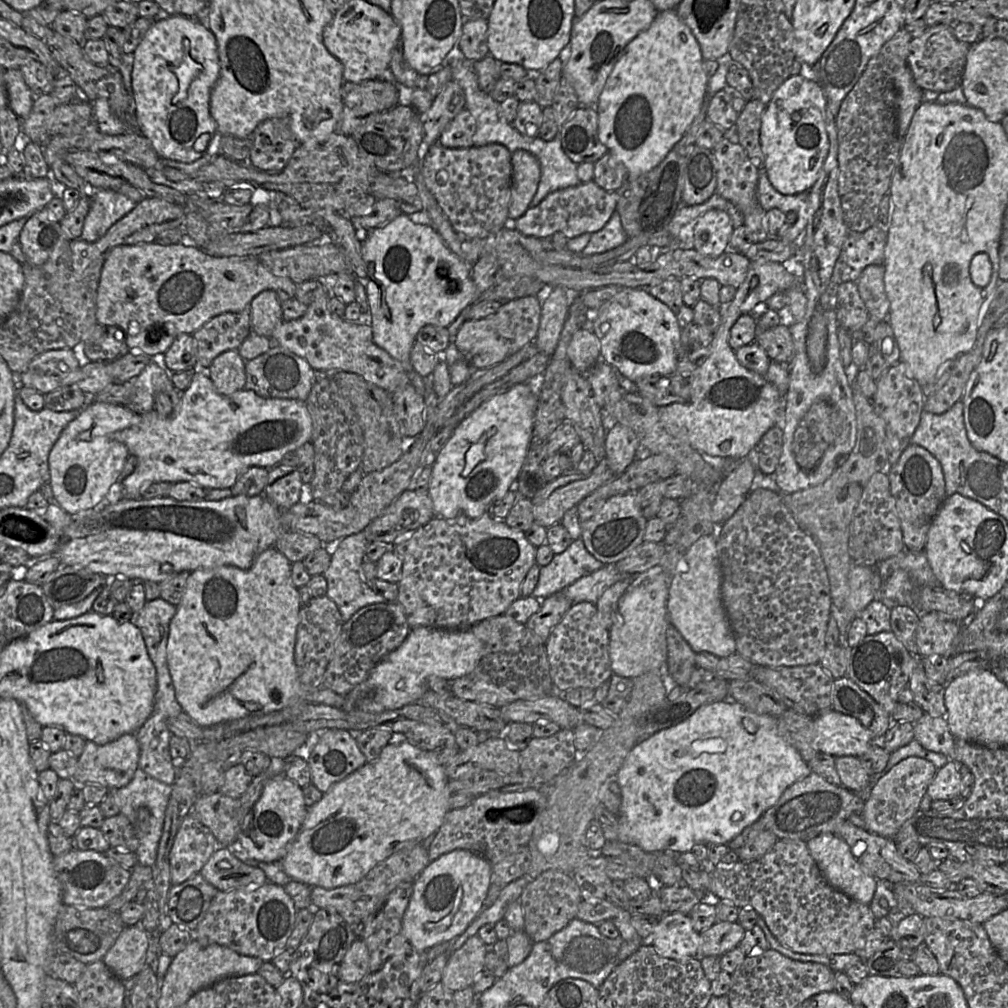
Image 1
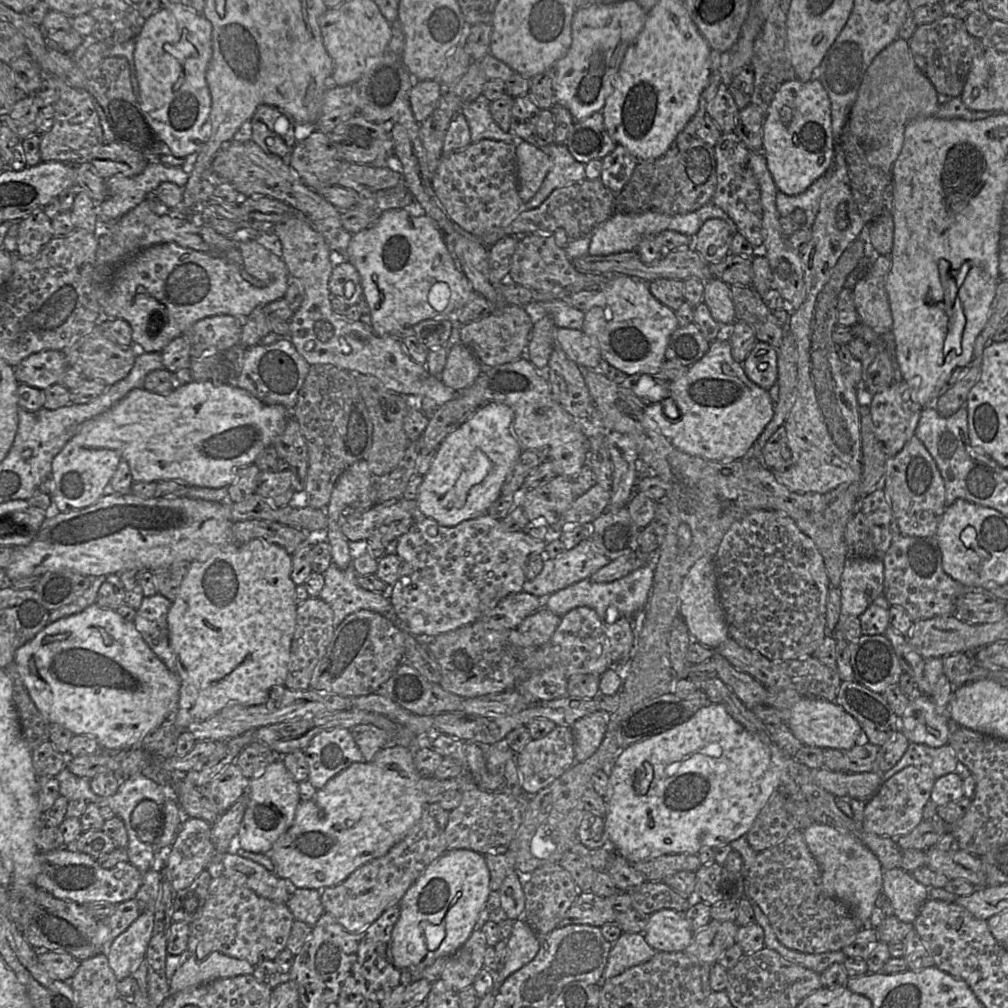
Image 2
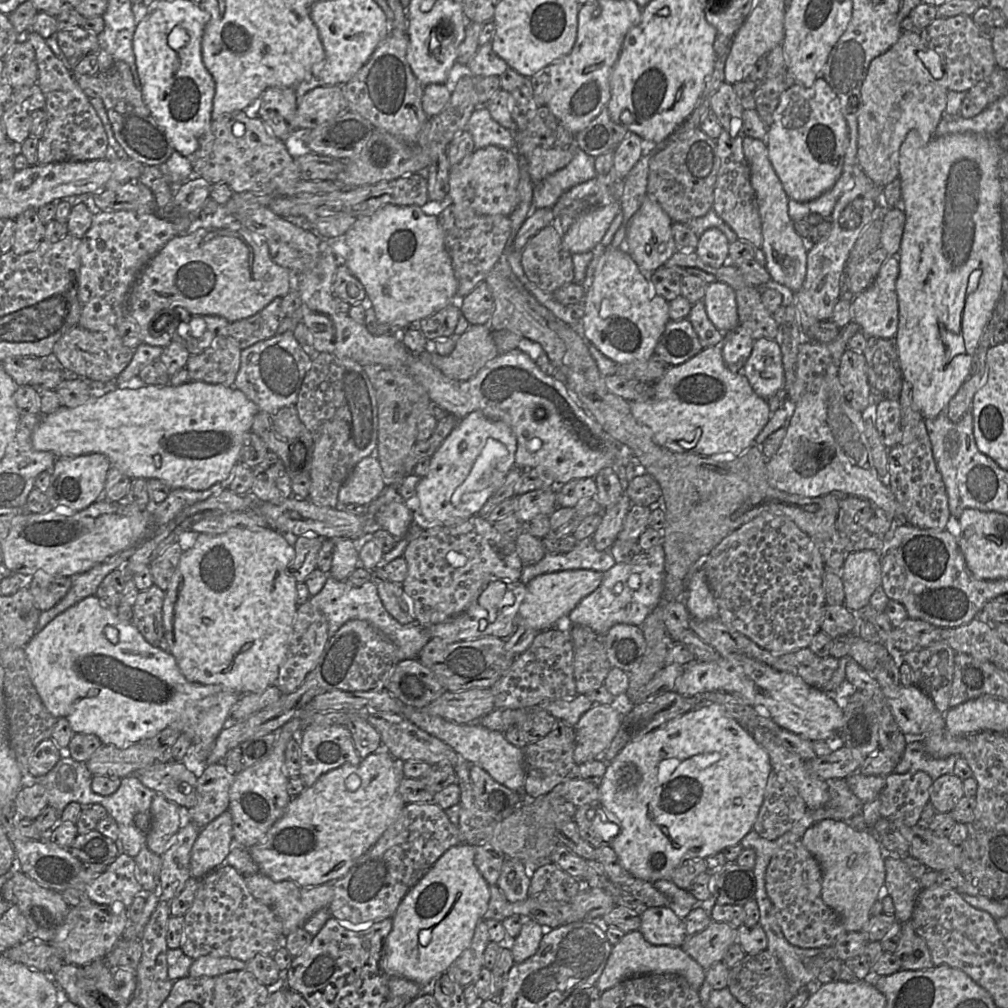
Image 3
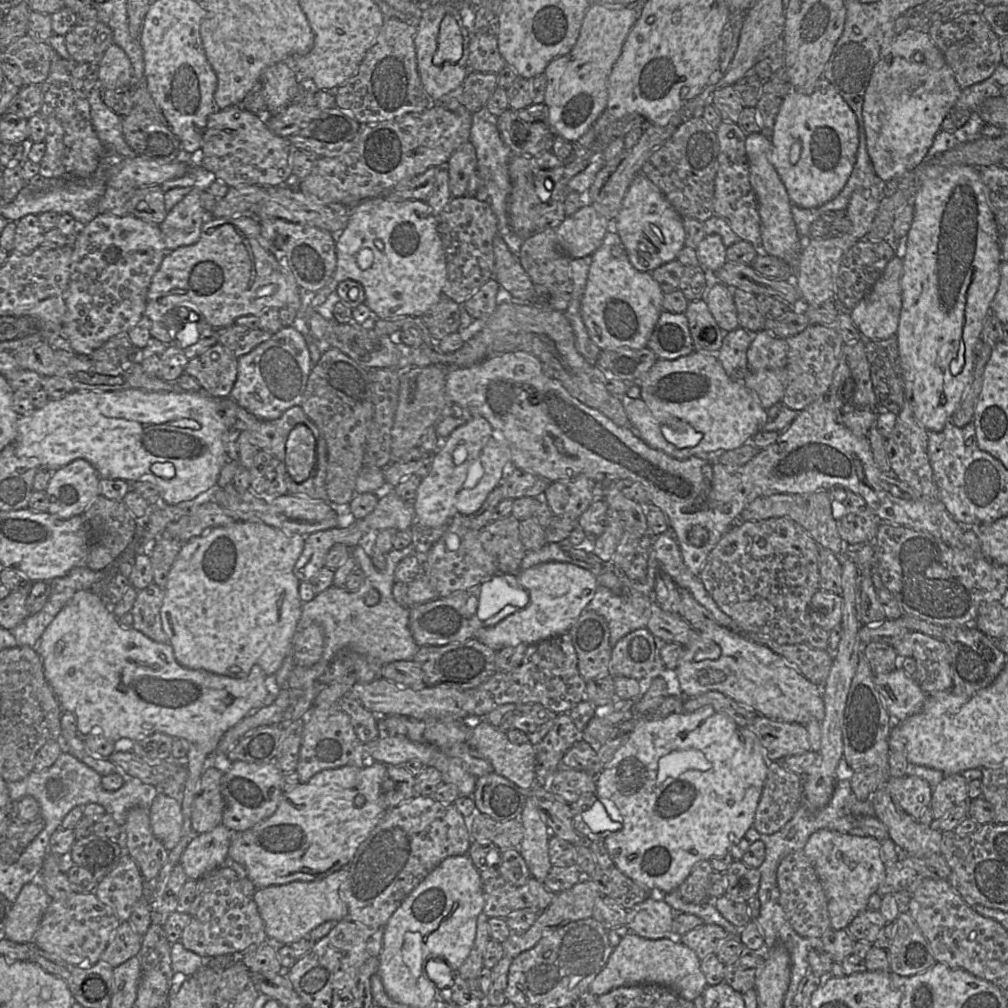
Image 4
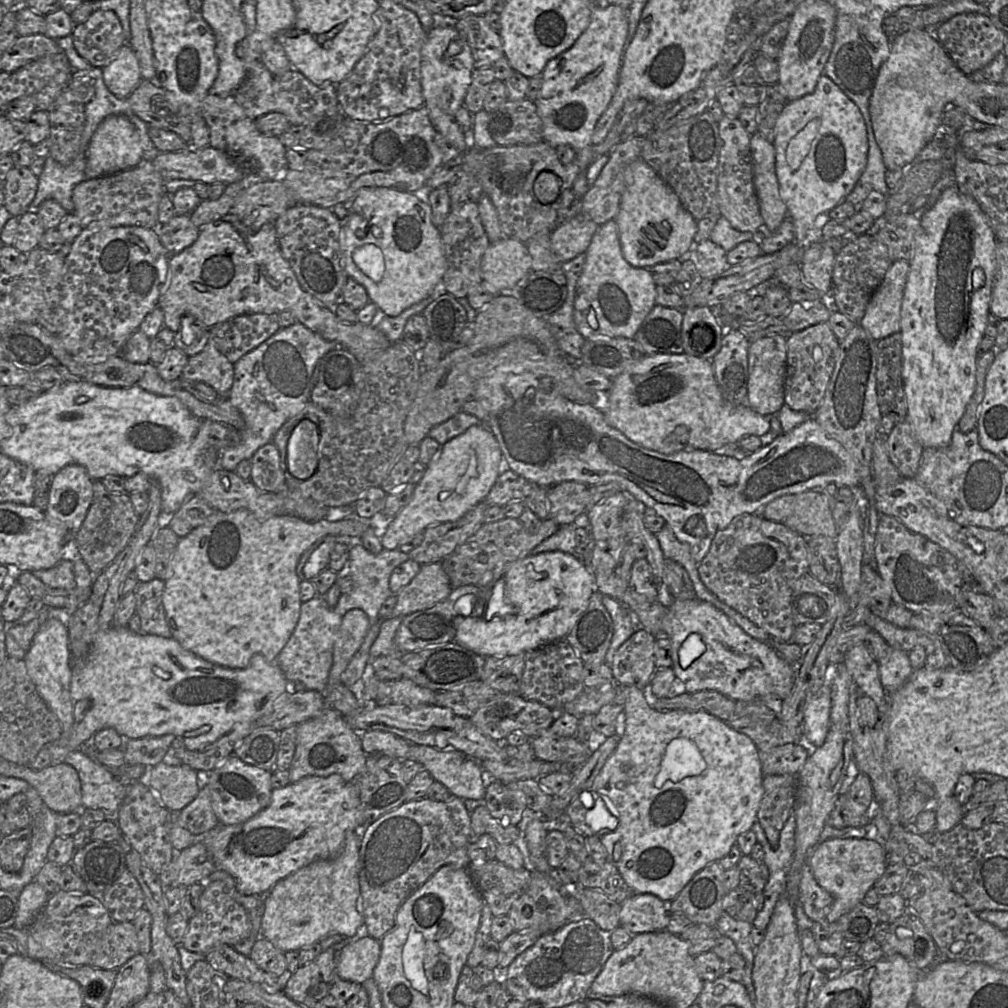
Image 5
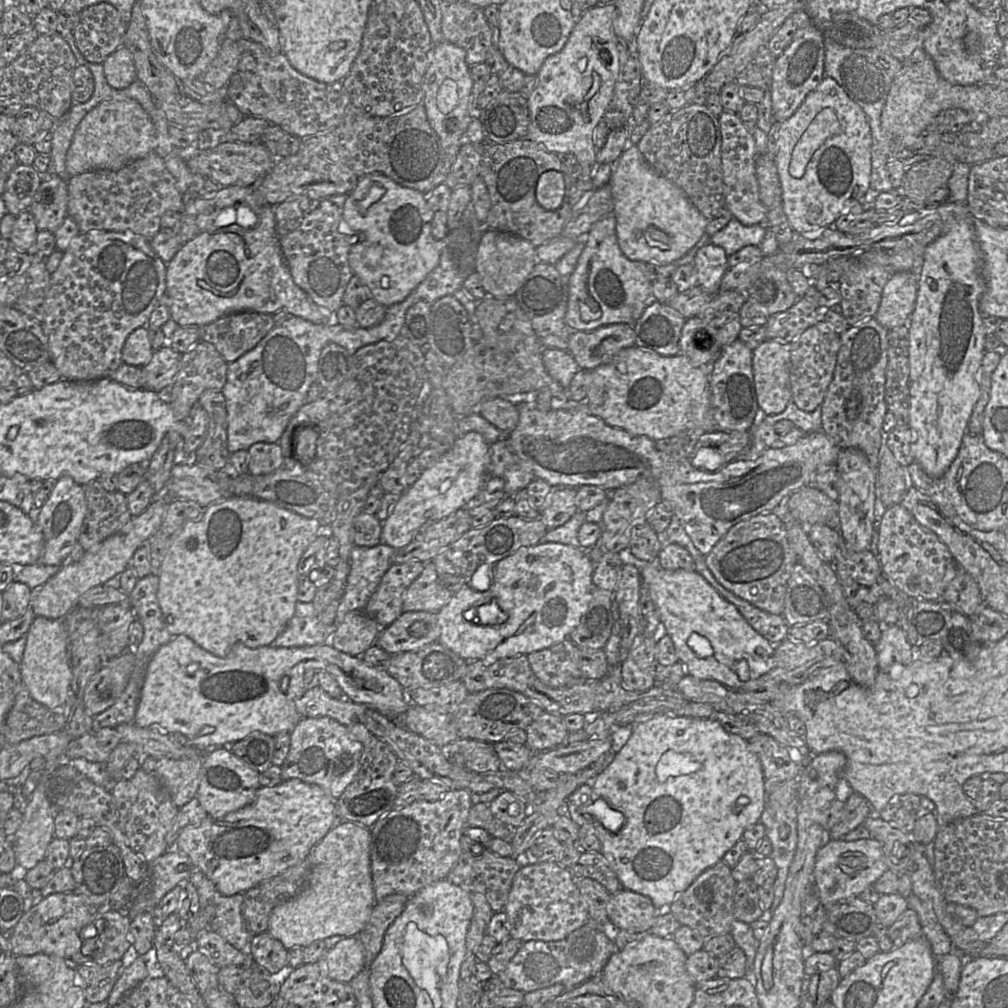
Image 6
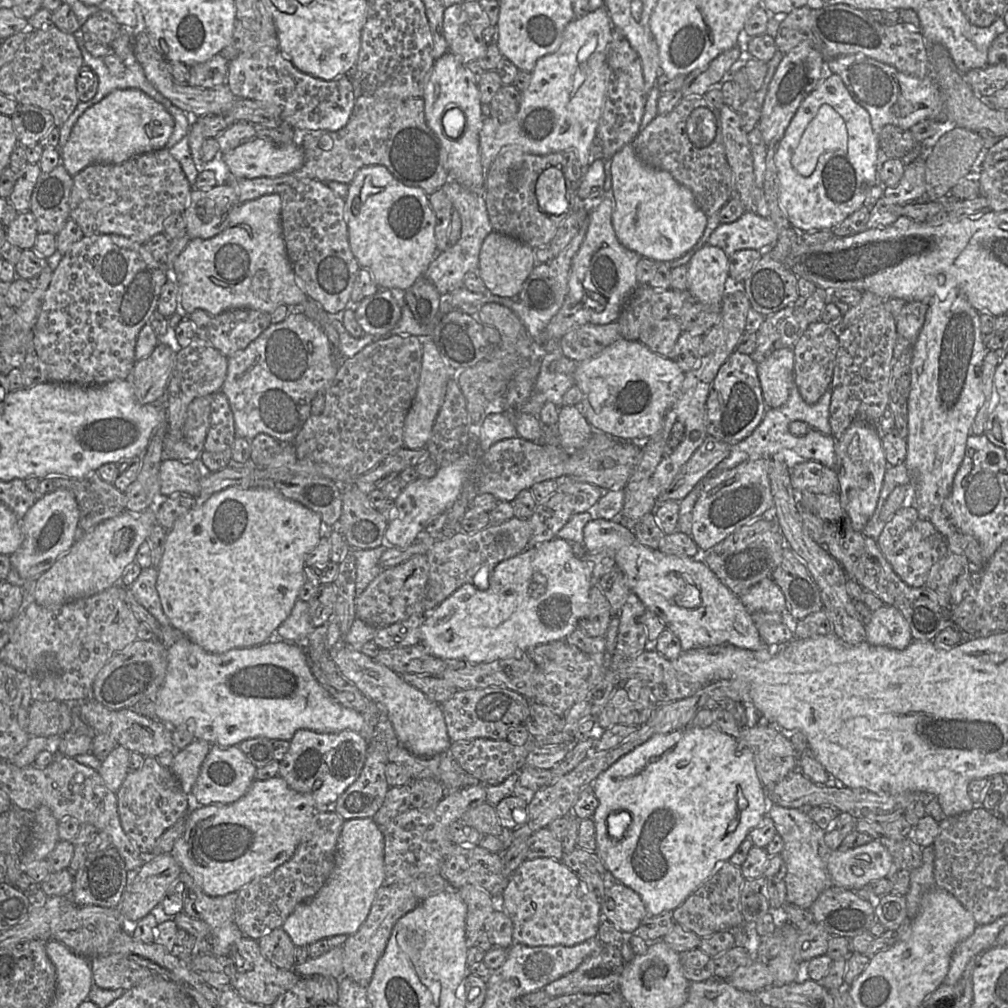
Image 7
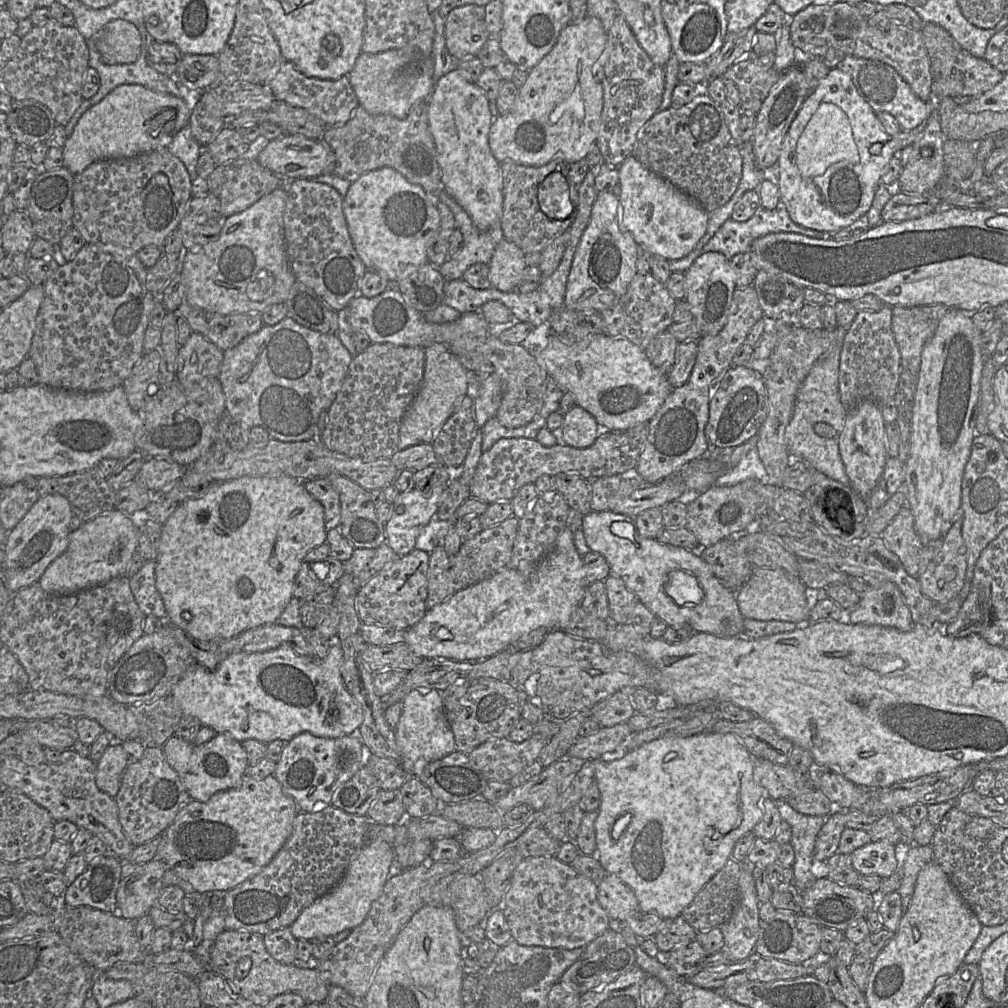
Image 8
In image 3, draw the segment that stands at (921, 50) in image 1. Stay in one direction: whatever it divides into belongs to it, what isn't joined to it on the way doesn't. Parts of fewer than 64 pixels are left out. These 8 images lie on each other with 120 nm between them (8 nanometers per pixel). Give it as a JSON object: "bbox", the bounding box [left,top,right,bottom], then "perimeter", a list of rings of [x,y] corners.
{"bbox":[919,16,997,92],"perimeter":[[[972,16],[937,17],[919,33],[926,46],[939,55],[943,76],[938,79],[938,83],[948,91],[967,92],[978,82],[990,76],[997,67],[991,39],[981,34]]]}

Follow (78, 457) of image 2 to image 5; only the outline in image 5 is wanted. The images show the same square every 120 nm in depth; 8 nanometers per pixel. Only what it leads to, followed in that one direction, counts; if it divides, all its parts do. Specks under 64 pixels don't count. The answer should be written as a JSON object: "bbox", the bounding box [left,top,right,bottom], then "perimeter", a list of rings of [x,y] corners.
{"bbox":[45,464,94,536],"perimeter":[[[79,464],[63,467],[51,479],[45,514],[61,522],[69,535],[75,536],[83,523],[93,500],[94,481]]]}

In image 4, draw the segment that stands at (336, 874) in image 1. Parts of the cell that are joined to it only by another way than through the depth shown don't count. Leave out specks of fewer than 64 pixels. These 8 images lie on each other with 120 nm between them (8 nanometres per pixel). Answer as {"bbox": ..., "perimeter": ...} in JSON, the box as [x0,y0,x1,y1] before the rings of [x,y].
{"bbox":[228,762,387,889],"perimeter":[[[379,762],[363,768],[343,766],[322,770],[307,783],[299,783],[292,791],[284,792],[270,817],[245,831],[233,832],[228,857],[245,868],[248,878],[257,889],[293,881],[317,881],[348,867],[359,846],[387,810],[381,795],[381,784],[386,772],[387,765]]]}

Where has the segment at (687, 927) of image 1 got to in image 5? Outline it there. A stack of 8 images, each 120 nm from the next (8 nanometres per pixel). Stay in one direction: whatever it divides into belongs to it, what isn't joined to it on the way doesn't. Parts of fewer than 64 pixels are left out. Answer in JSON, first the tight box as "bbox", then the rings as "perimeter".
{"bbox":[620,894,669,935],"perimeter":[[[633,894],[620,904],[620,926],[633,935],[666,930],[669,918],[667,904],[652,894]]]}

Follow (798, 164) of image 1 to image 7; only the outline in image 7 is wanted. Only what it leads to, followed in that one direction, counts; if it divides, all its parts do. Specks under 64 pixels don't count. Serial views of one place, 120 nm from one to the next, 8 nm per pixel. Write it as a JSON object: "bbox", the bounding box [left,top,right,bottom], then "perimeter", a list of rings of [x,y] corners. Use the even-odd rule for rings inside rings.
{"bbox":[775,74,879,232],"perimeter":[[[825,74],[808,94],[791,119],[777,144],[775,164],[780,181],[780,204],[791,225],[806,232],[832,230],[864,205],[870,190],[878,182],[879,135],[873,132],[870,115],[856,103],[838,74]],[[823,104],[829,104],[843,118],[848,134],[847,147],[823,153],[813,173],[804,177],[792,165],[792,156],[808,124]]]}

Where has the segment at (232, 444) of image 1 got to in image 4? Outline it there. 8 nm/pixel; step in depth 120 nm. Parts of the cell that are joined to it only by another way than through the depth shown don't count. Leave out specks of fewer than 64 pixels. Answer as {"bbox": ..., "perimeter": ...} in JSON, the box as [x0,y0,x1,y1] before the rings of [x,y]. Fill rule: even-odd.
{"bbox":[13,388,230,505],"perimeter":[[[137,388],[116,391],[74,390],[60,399],[50,398],[44,407],[19,416],[17,436],[13,442],[15,453],[19,457],[37,458],[41,469],[48,471],[56,471],[82,458],[94,466],[101,479],[123,479],[129,483],[152,482],[159,489],[161,504],[176,505],[211,492],[217,485],[221,469],[230,460],[224,445],[224,435],[229,429],[220,414],[220,399],[203,391],[157,392]],[[160,462],[174,465],[174,477],[163,478],[153,473],[151,466]]]}

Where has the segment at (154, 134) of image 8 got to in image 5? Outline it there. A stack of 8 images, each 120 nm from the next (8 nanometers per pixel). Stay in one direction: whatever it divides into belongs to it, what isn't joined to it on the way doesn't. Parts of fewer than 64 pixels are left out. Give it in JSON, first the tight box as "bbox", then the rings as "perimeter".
{"bbox":[85,115,143,179],"perimeter":[[[110,115],[97,127],[86,152],[85,174],[87,179],[114,174],[138,165],[143,156],[140,135],[131,121],[122,115]]]}

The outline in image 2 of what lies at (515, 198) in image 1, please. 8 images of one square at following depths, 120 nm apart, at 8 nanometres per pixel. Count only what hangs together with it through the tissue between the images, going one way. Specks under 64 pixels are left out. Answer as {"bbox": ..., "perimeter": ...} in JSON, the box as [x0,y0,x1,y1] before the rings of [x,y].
{"bbox":[516,140,552,203],"perimeter":[[[519,140],[516,145],[519,196],[527,203],[539,190],[552,168],[551,158],[536,144]]]}

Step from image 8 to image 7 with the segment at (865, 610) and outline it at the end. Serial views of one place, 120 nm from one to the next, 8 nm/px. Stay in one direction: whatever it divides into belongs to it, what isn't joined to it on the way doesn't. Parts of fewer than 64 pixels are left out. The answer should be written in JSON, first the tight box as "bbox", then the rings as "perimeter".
{"bbox":[864,604,913,650],"perimeter":[[[887,604],[872,612],[864,628],[866,641],[873,646],[903,650],[913,641],[909,625],[901,612]]]}

